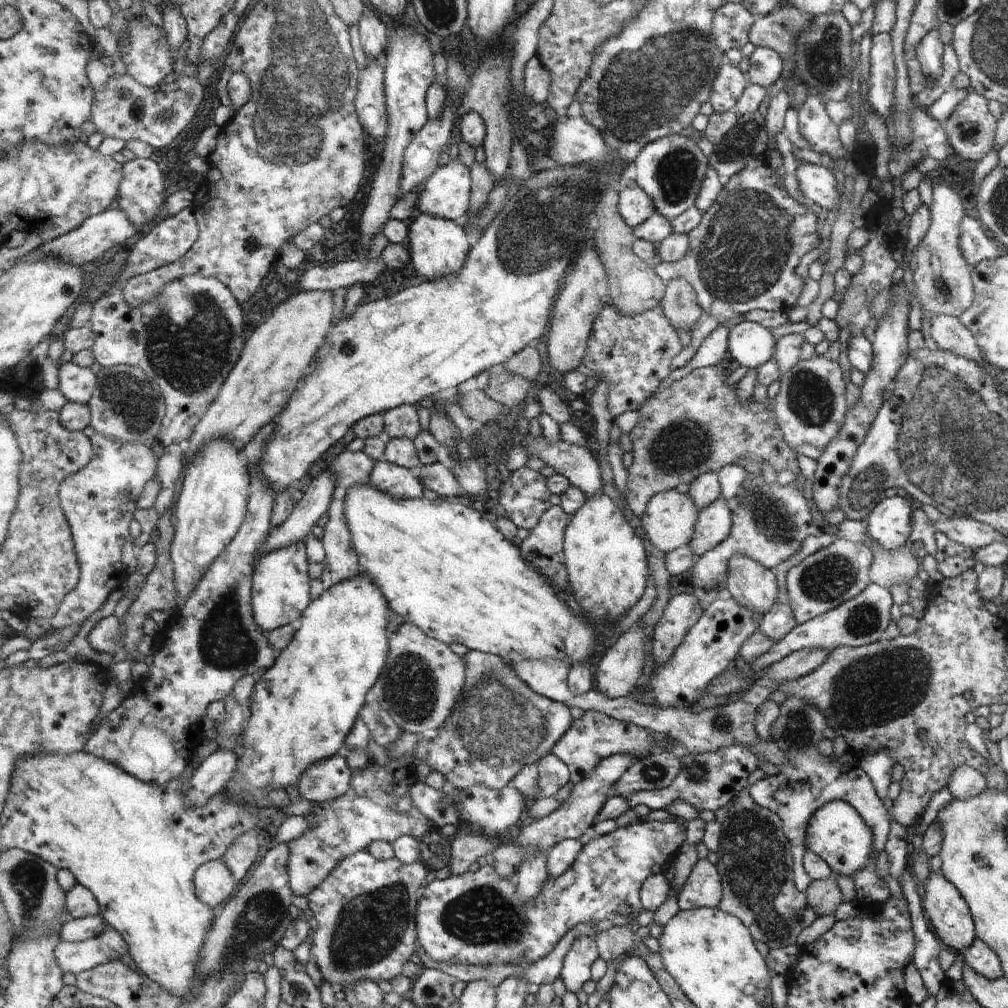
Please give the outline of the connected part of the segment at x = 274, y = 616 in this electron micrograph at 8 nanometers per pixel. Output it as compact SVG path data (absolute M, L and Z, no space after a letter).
M303 542L275 550L258 560L252 584L253 610L257 624L265 632L273 632L291 624L297 625L312 602L311 579L307 546Z

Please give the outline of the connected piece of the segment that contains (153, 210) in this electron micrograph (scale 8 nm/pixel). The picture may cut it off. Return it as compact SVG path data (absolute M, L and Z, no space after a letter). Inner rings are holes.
M142 157L131 159L123 166L123 182L121 182L119 194L117 194L115 207L125 210L135 226L152 223L157 219L163 204L166 204L164 181L165 176L157 162Z

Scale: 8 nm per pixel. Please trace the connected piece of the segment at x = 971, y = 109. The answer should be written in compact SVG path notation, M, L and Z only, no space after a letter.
M975 92L967 93L965 97L958 102L949 117L941 122L941 128L949 146L954 154L957 154L962 160L978 161L985 156L993 144L996 119L987 109L986 99Z

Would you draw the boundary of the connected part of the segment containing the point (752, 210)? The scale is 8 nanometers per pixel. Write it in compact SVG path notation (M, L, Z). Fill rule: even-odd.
M760 150L760 156L758 152L745 162L745 166L724 180L724 185L721 187L721 192L717 194L715 202L702 212L701 215L701 224L695 229L692 230L688 236L690 238L690 247L689 252L685 258L677 261L676 263L665 263L663 260L659 264L654 266L654 269L657 271L657 274L667 283L668 281L673 280L673 278L685 278L691 286L695 289L695 292L698 294L698 301L701 305L702 312L709 314L711 318L715 318L715 322L719 322L719 325L727 320L733 320L733 318L739 318L743 316L745 312L753 310L754 308L761 308L761 310L781 310L781 312L787 312L793 307L793 303L797 300L799 294L801 294L801 288L803 288L803 278L795 274L795 268L799 264L799 260L803 255L808 255L809 250L817 248L819 246L819 240L817 240L817 217L813 212L811 212L807 206L799 204L793 198L789 197L787 191L785 190L784 177L779 178L777 172L771 170L767 160L765 159L765 154Z

